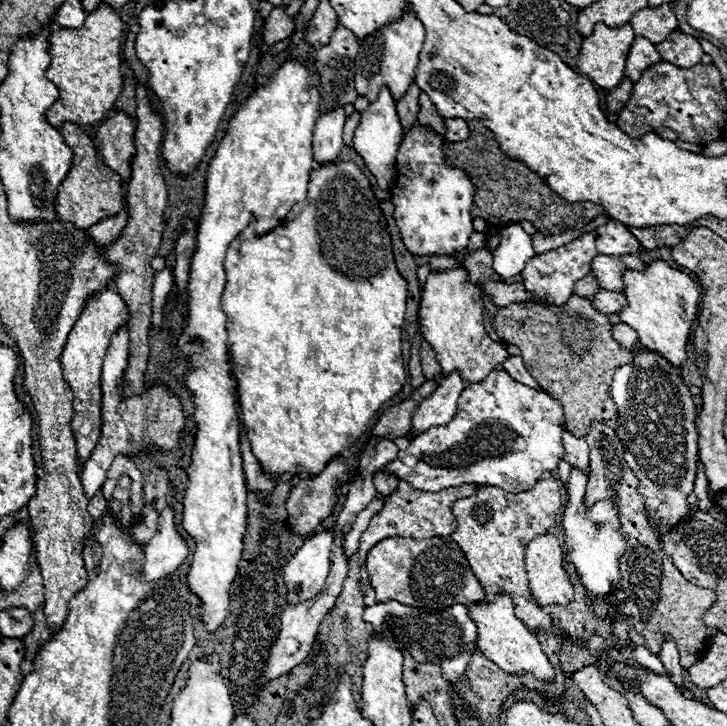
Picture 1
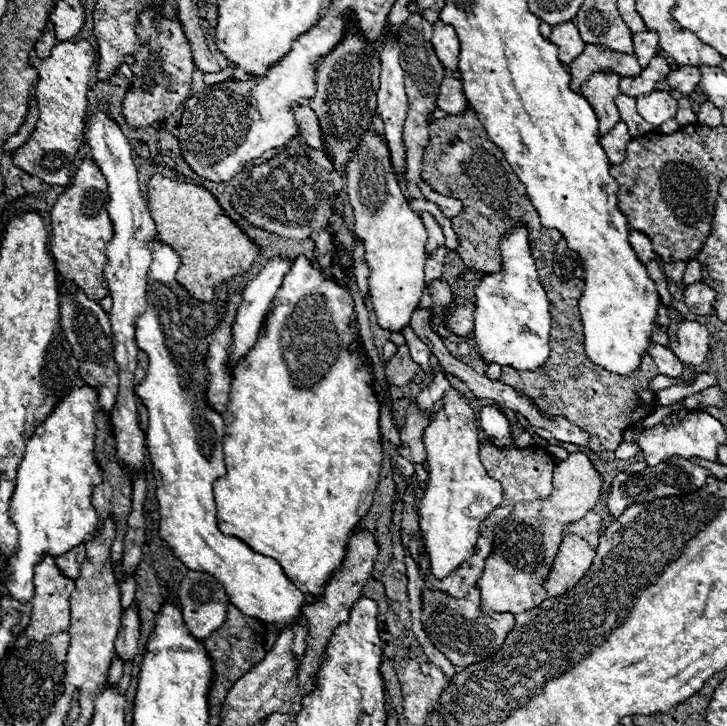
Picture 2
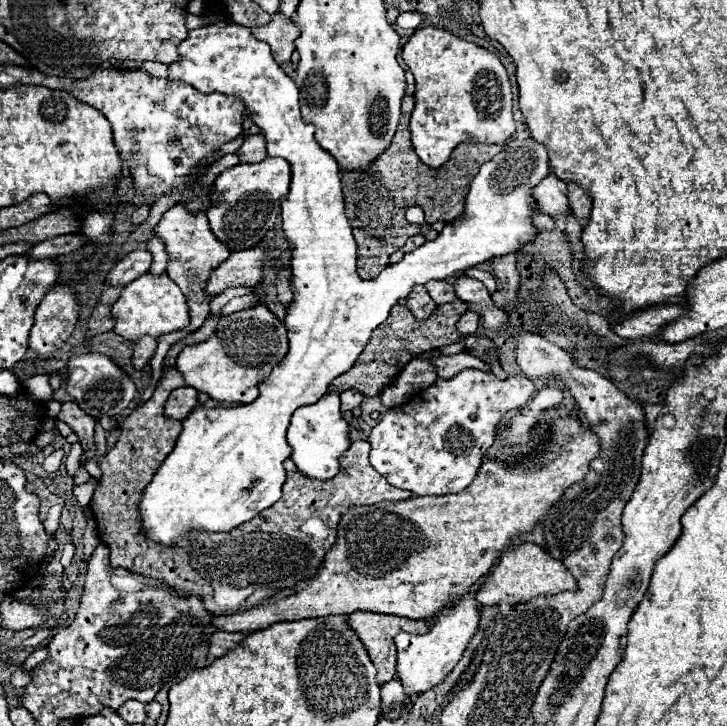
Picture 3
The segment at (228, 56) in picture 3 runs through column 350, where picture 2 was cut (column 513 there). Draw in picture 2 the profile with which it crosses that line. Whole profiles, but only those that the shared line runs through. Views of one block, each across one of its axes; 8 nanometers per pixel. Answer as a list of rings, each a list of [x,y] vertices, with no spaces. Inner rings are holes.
[[[524,226],[512,228],[502,240],[504,270],[486,274],[474,292],[474,344],[476,352],[486,362],[512,366],[516,370],[536,370],[550,354],[550,310],[548,298],[540,284],[534,258],[528,250],[528,236]]]

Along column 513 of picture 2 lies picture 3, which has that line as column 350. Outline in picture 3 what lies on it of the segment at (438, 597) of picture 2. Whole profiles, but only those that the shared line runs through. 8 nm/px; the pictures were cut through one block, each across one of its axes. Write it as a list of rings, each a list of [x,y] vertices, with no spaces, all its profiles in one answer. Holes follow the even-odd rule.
[[[354,612],[348,616],[348,626],[364,644],[372,664],[376,666],[378,684],[384,684],[396,674],[396,644],[394,636],[400,632],[428,632],[426,620],[410,620],[388,614]]]

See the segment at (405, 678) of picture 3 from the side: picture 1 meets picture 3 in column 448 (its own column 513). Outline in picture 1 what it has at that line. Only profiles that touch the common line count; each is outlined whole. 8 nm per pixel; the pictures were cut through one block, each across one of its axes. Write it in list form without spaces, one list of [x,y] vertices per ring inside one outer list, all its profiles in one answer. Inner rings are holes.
[[[494,594],[490,598],[484,598],[482,602],[474,602],[468,606],[468,614],[474,620],[478,628],[478,650],[498,664],[504,672],[532,672],[536,678],[550,680],[554,676],[554,668],[548,662],[546,654],[540,648],[540,642],[536,636],[522,624],[520,618],[514,614],[514,604],[508,594]]]

